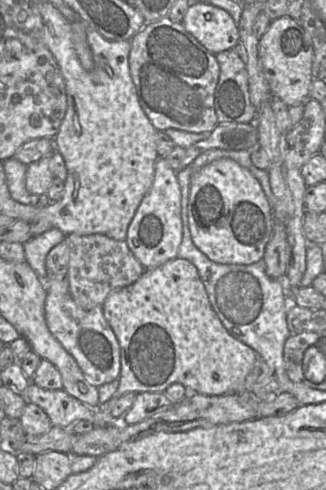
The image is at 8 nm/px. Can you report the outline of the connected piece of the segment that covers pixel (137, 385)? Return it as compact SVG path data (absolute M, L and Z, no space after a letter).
M175 258L157 268L146 269L144 274L136 282L110 294L102 305L102 312L120 345L121 370L118 378L119 386L115 397L122 396L126 393L164 392L167 387L174 383L183 384L189 392L204 395L241 393L244 389L246 377L259 359L258 354L251 347L233 337L223 326L210 304L205 286L197 268L186 259Z

